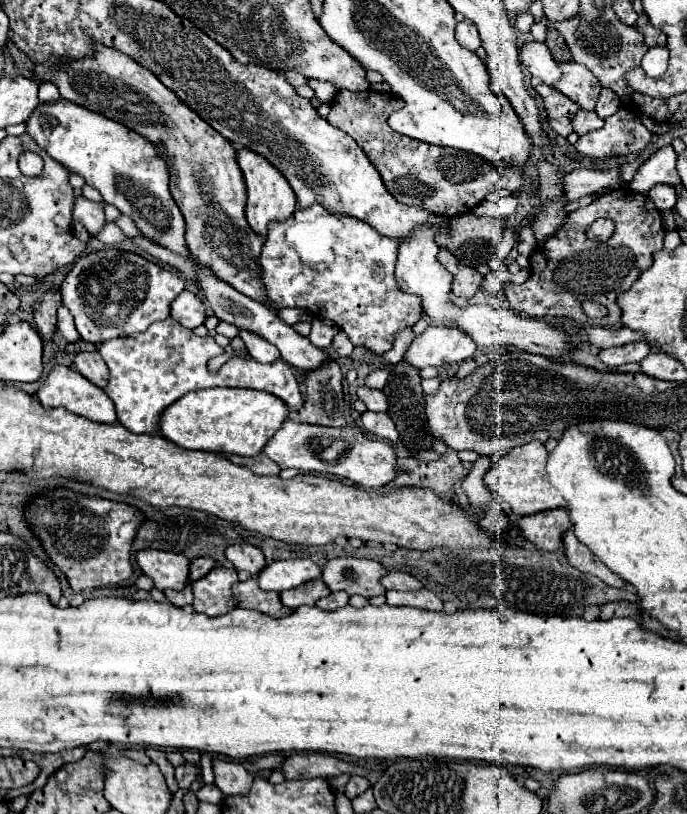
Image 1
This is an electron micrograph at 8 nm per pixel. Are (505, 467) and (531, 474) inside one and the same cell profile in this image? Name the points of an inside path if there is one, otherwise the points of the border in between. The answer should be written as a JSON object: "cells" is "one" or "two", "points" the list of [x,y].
{"cells":"one","points":[[513,464],[525,477]]}

